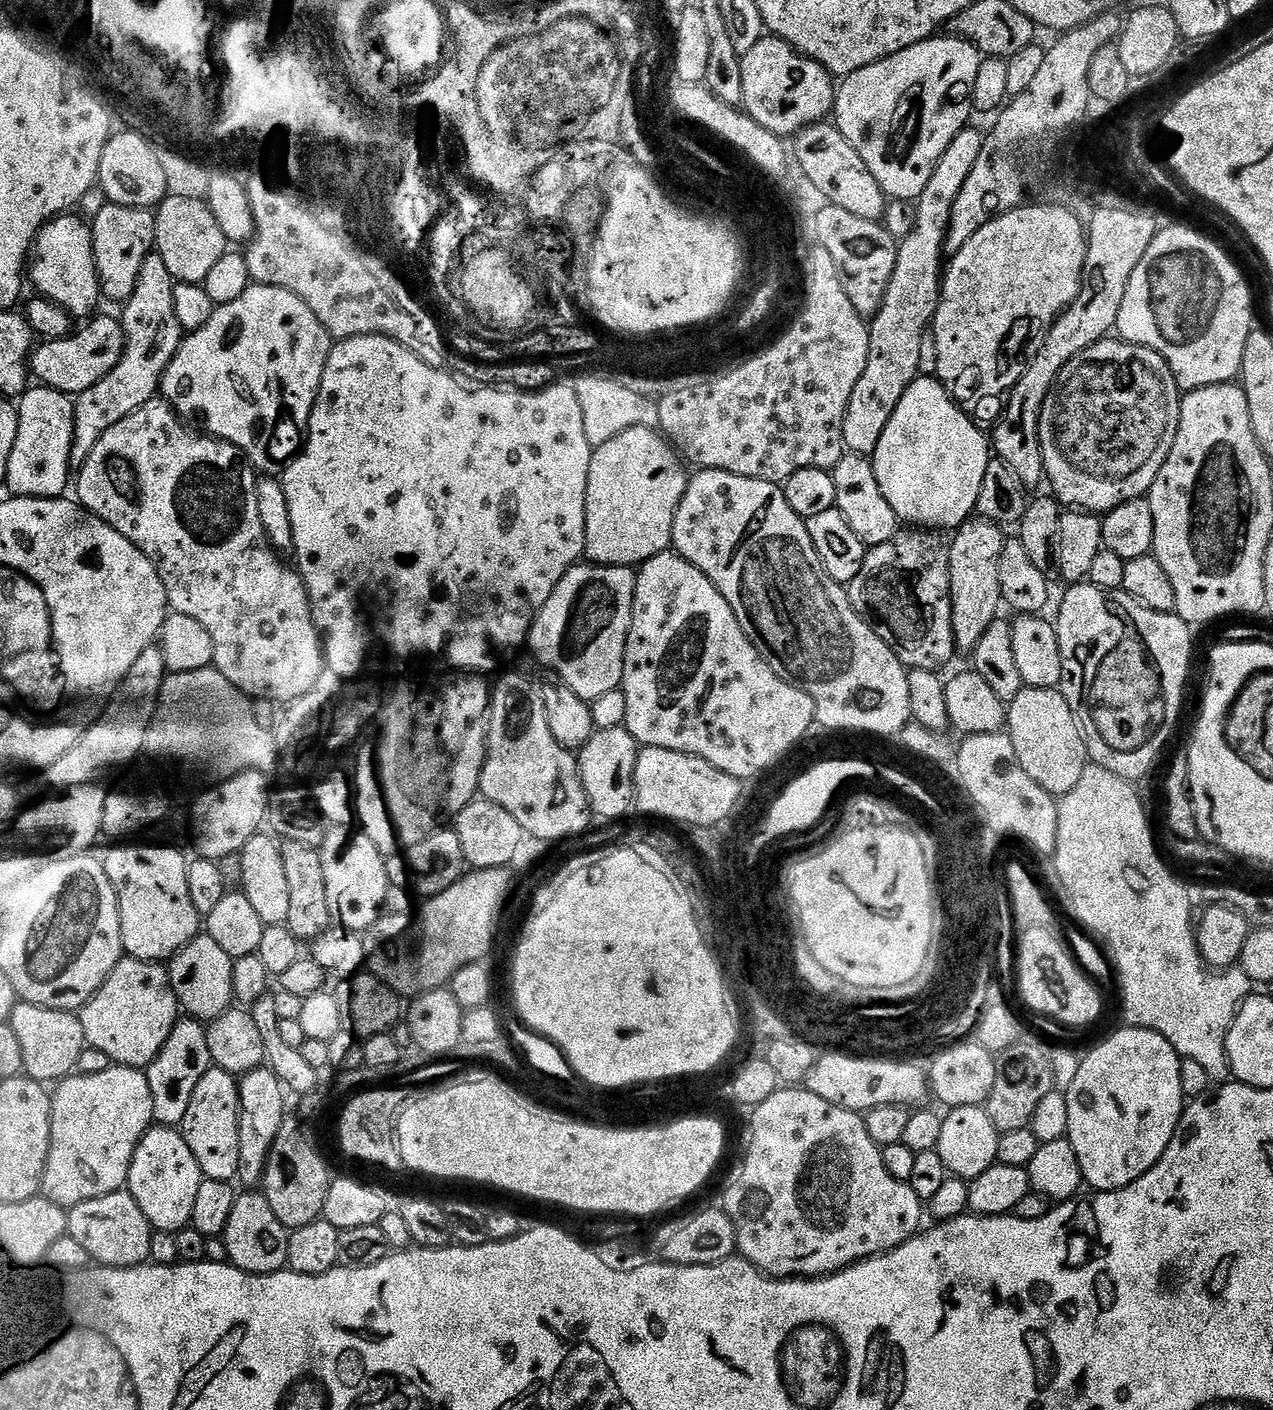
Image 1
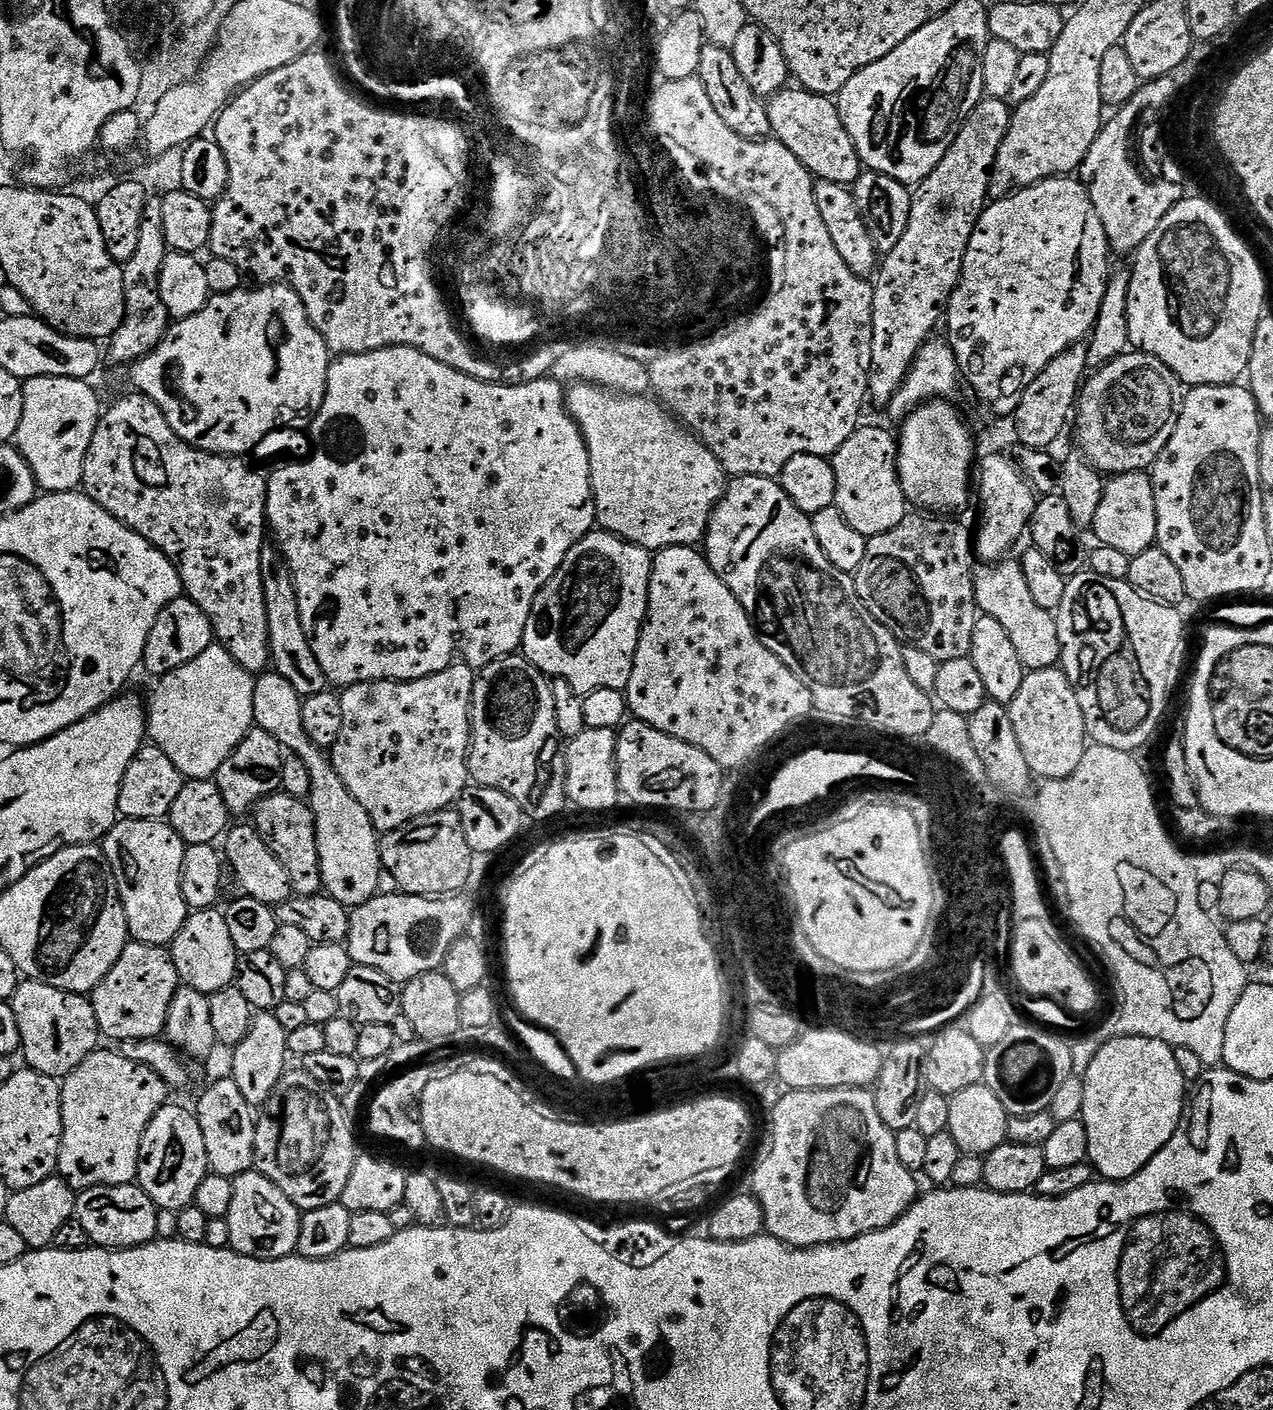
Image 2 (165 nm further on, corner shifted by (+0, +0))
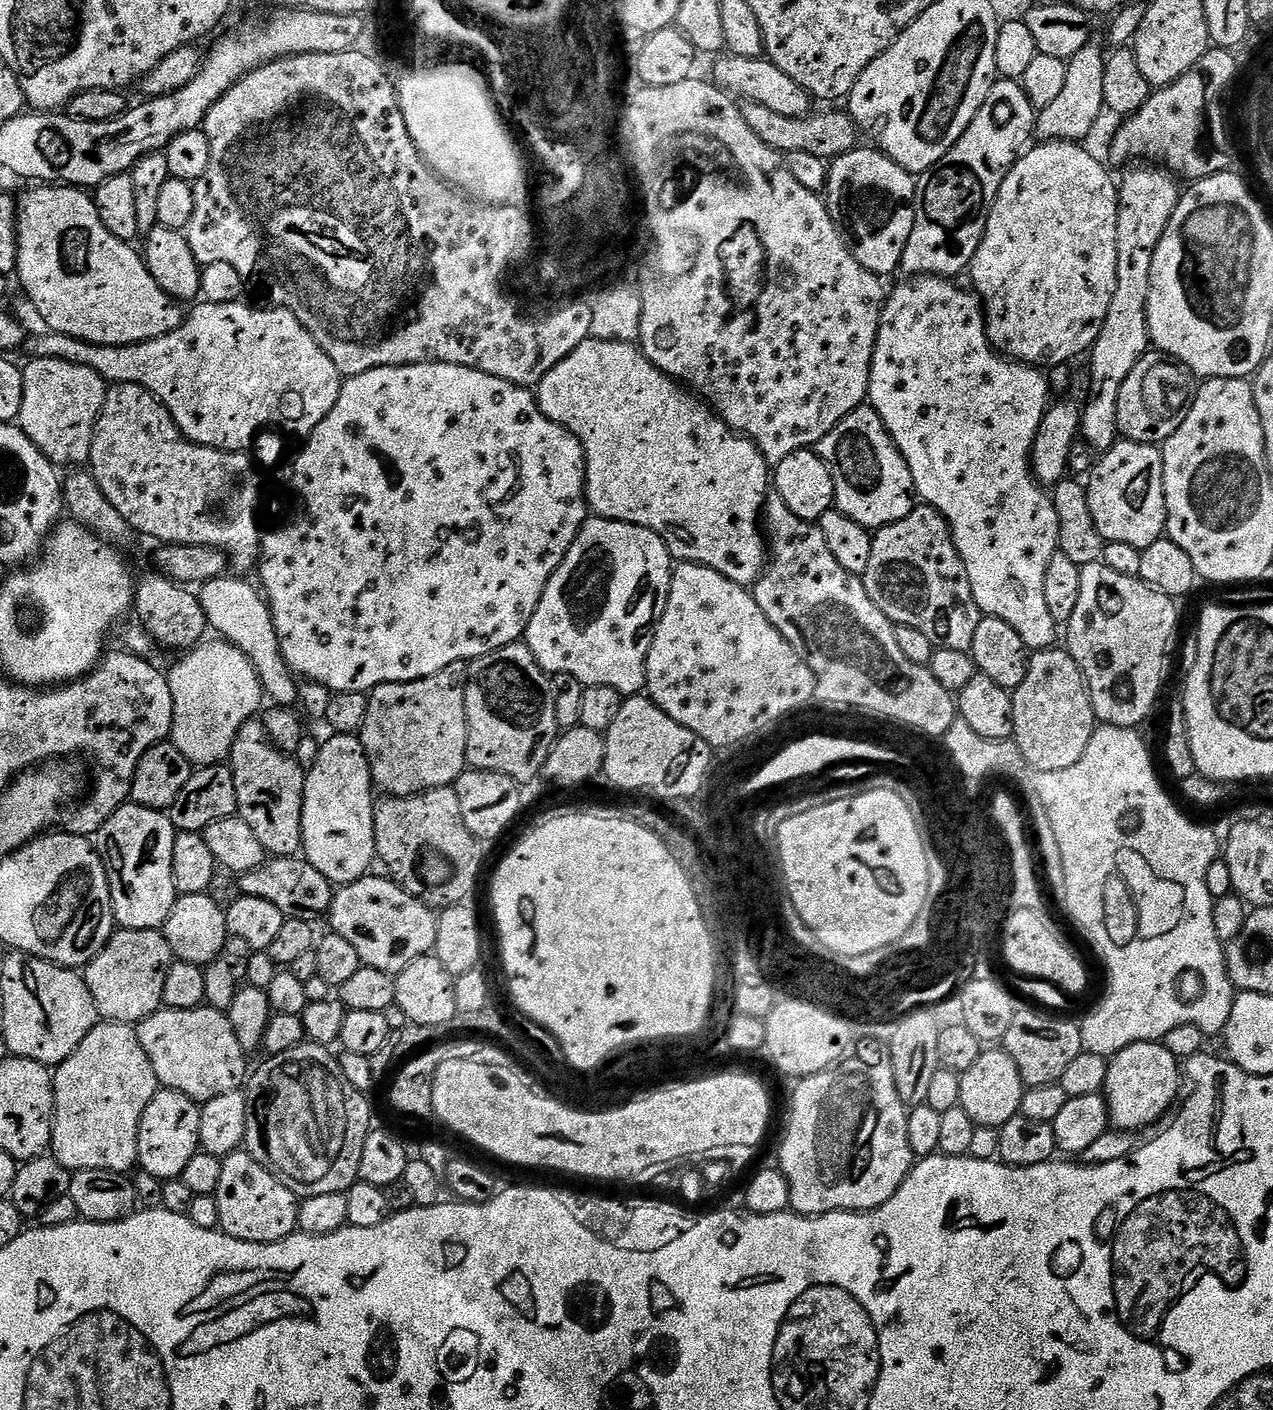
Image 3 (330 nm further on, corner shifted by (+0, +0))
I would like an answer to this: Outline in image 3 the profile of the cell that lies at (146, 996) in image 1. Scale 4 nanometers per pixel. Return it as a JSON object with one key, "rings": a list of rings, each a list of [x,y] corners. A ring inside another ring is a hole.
{"rings":[[[120,928],[113,931],[104,949],[89,962],[87,968],[83,969],[82,975],[90,990],[90,998],[94,998],[94,1006],[105,1021],[136,1026],[141,1020],[161,1009],[164,1003],[162,986],[166,986],[166,974],[173,963],[174,957],[163,931],[155,928],[150,930]]]}

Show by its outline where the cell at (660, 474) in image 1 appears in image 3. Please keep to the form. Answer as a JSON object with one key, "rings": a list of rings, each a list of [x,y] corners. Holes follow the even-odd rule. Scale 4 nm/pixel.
{"rings":[[[589,338],[582,342],[546,378],[538,385],[538,403],[542,414],[550,418],[558,426],[565,428],[578,442],[584,451],[584,491],[589,509],[595,515],[604,516],[608,520],[630,522],[634,526],[642,526],[646,530],[654,530],[662,542],[666,542],[668,553],[677,561],[685,564],[701,564],[735,584],[745,586],[755,585],[757,577],[766,567],[766,538],[762,533],[762,513],[770,495],[770,466],[764,461],[764,456],[757,450],[751,440],[735,433],[724,425],[724,421],[687,387],[672,380],[662,370],[658,370],[644,357],[643,352],[635,343],[623,340],[597,340]]]}

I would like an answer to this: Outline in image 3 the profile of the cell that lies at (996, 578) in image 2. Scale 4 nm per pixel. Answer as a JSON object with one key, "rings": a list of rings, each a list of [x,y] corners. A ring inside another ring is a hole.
{"rings":[[[913,276],[903,281],[896,289],[887,293],[884,309],[880,315],[878,338],[874,346],[874,358],[870,366],[870,386],[868,400],[870,407],[882,418],[890,438],[898,446],[906,466],[910,466],[910,478],[914,478],[916,495],[927,507],[938,510],[942,518],[946,518],[948,528],[952,531],[952,541],[962,558],[962,566],[966,566],[966,574],[970,578],[970,590],[974,590],[974,602],[978,602],[984,616],[1002,618],[1026,642],[1029,650],[1050,648],[1057,643],[1058,626],[1046,606],[1046,593],[1043,580],[1046,579],[1046,566],[1050,566],[1050,558],[1058,550],[1060,535],[1058,534],[1058,510],[1054,506],[1051,495],[1032,475],[1032,447],[1034,438],[1042,426],[1042,418],[1050,407],[1048,392],[1050,380],[1040,373],[1039,367],[1021,364],[1000,355],[988,341],[988,331],[984,326],[984,309],[980,297],[967,287],[959,288],[956,282],[942,276]]]}

